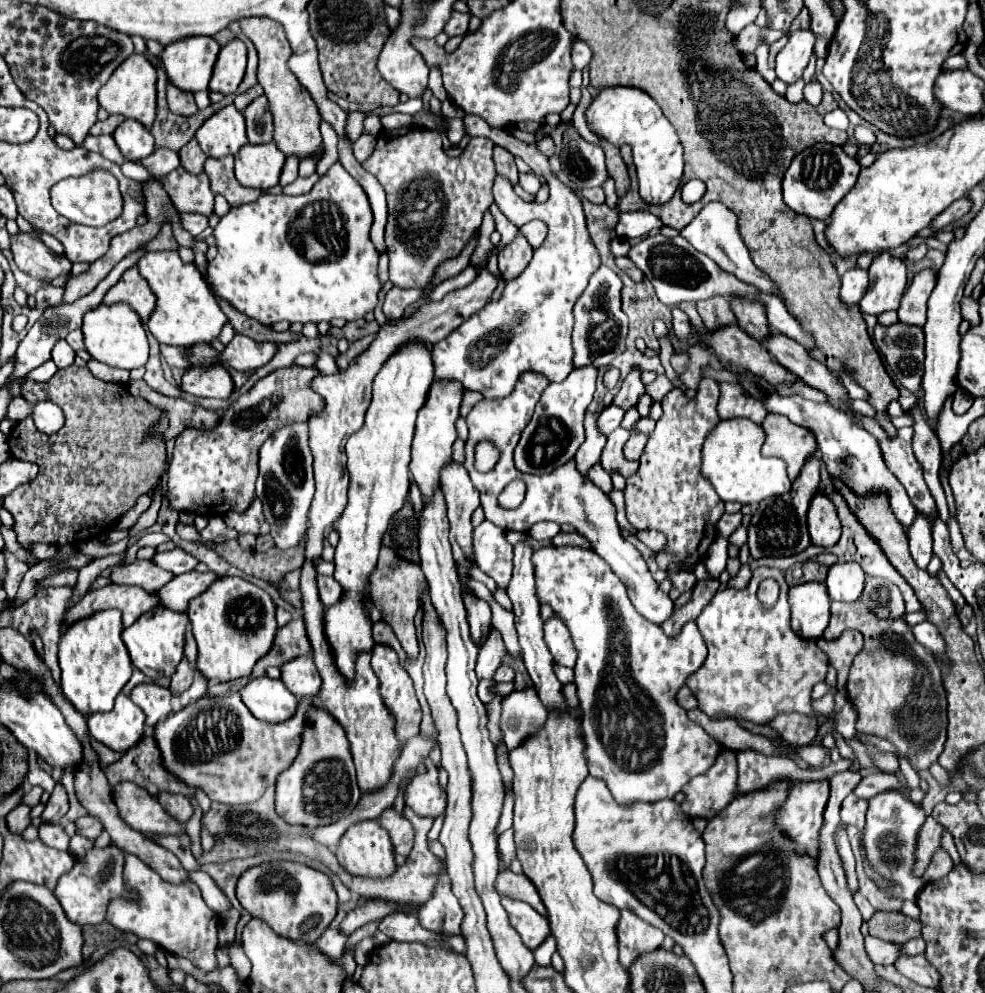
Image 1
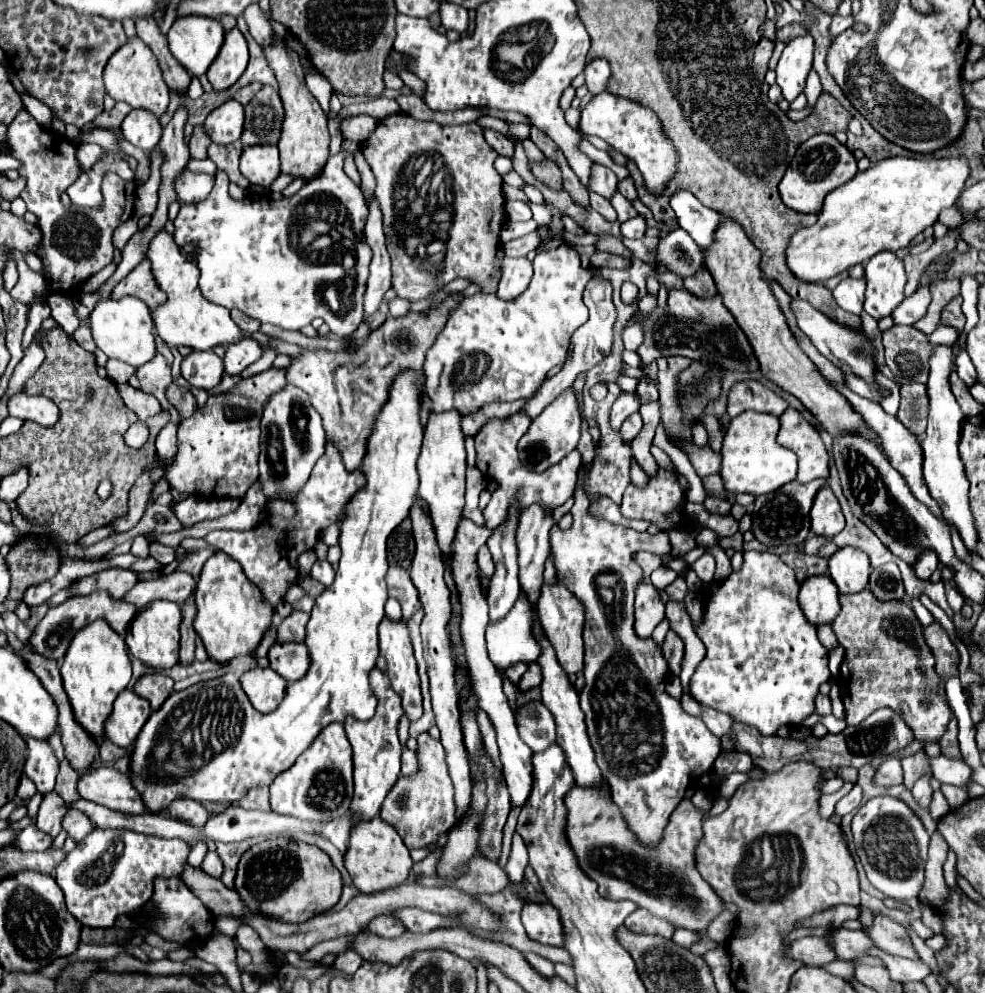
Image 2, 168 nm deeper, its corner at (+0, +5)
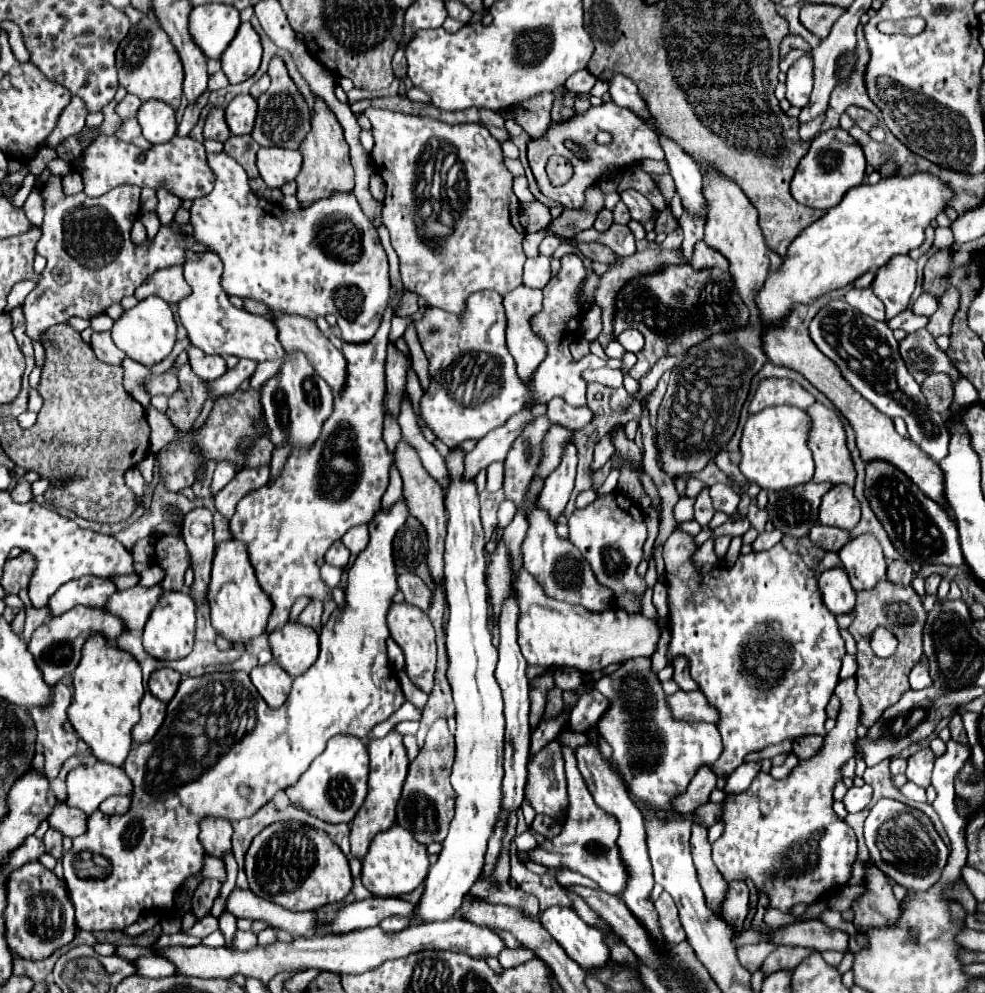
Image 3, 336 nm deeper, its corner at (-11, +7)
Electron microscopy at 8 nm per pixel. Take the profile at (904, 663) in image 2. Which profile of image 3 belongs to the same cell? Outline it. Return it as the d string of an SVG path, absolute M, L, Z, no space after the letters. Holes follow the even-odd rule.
M882 579L874 589L870 591L862 591L856 595L856 607L854 607L854 621L848 627L848 631L852 633L852 637L858 643L858 671L856 671L856 681L858 681L858 689L856 695L860 699L860 723L868 729L870 725L874 725L874 721L890 707L894 705L906 691L910 691L910 683L908 683L908 675L910 671L920 663L926 661L924 649L922 649L922 631L926 625L926 617L928 613L922 607L920 597L916 595L916 591L912 587L902 587L902 585L894 585L886 579ZM876 627L886 627L890 629L898 643L898 649L892 657L882 659L876 657L872 647L870 647L870 635Z

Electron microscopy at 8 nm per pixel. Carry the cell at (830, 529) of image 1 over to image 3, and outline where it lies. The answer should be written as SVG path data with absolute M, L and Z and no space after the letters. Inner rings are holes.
M834 485L820 505L820 523L840 529L854 529L860 521L860 503L854 497L852 487Z

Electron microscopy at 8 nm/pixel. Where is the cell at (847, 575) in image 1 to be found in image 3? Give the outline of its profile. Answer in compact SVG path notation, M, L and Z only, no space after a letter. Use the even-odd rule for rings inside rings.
M860 535L848 541L838 555L854 591L872 589L886 575L884 553L874 535Z

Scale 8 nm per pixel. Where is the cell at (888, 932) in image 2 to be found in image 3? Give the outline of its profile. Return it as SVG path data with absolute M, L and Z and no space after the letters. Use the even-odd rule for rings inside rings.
M874 865L866 869L866 893L852 905L852 909L856 913L854 927L862 933L898 923L900 901L896 901L886 875Z

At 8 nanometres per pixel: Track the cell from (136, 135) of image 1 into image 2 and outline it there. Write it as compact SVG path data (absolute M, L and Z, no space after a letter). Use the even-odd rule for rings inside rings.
M133 109L121 123L123 135L135 147L151 151L161 139L161 123L147 109Z

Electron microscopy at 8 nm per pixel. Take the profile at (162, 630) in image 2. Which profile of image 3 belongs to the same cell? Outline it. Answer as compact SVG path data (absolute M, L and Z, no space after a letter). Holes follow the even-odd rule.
M166 591L162 595L162 601L158 601L158 607L154 607L150 619L144 625L142 643L146 653L164 661L186 657L194 645L194 625L196 625L196 605L190 599L190 595Z

